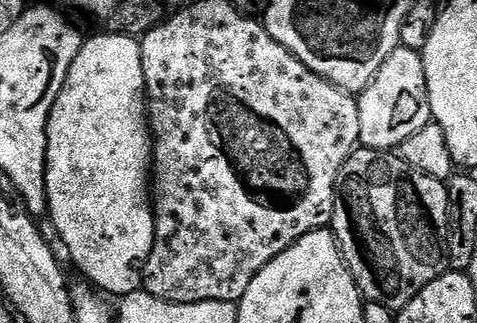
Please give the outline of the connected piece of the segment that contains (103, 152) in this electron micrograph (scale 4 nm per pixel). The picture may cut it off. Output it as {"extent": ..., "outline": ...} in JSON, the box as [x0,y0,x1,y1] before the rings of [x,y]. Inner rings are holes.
{"extent":[47,35,153,297],"outline":[[[93,35],[84,40],[79,49],[79,57],[71,61],[71,69],[67,73],[67,81],[63,81],[63,89],[59,97],[55,97],[55,105],[51,109],[51,117],[47,121],[47,201],[49,210],[47,219],[53,222],[57,235],[63,246],[69,250],[73,263],[82,271],[84,278],[92,286],[106,296],[124,297],[142,286],[141,270],[145,268],[147,257],[153,248],[153,204],[151,202],[151,164],[153,162],[153,137],[149,130],[149,116],[145,101],[145,78],[143,77],[143,57],[141,44],[134,36]]]}

